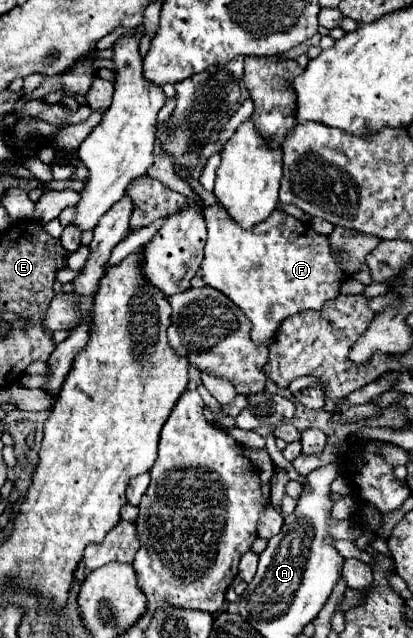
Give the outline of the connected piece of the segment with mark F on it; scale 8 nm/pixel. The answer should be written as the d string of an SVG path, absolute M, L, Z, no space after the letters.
M221 206L205 208L205 224L207 224L207 244L205 258L201 264L203 280L207 286L221 290L227 298L231 298L251 322L251 340L255 344L269 346L275 340L275 332L281 322L293 314L305 310L321 310L323 304L339 294L339 286L345 280L345 274L335 260L327 236L315 234L303 222L285 214L283 210L275 210L267 220L257 224L253 230L243 230L237 226Z

